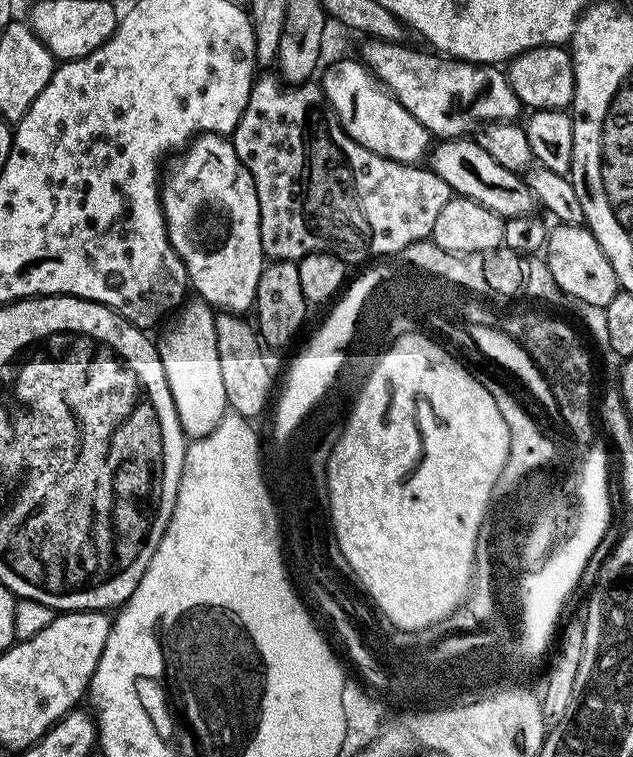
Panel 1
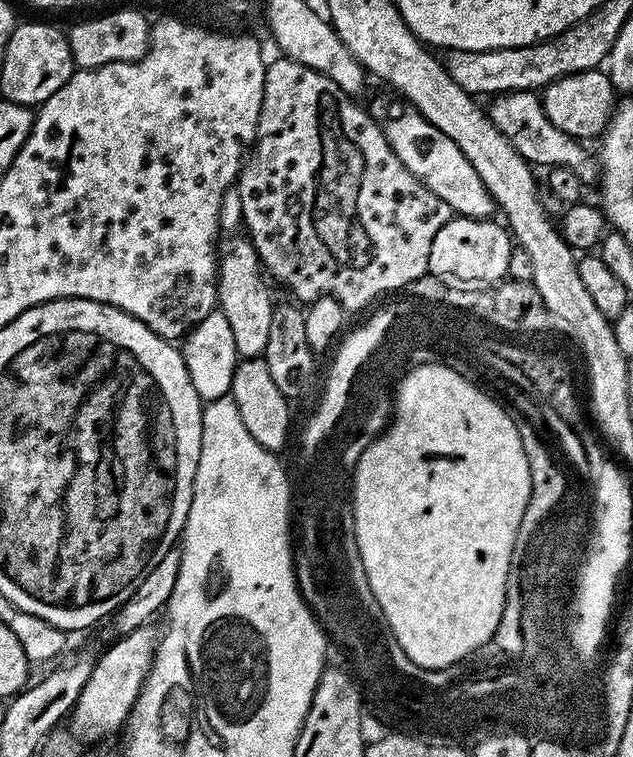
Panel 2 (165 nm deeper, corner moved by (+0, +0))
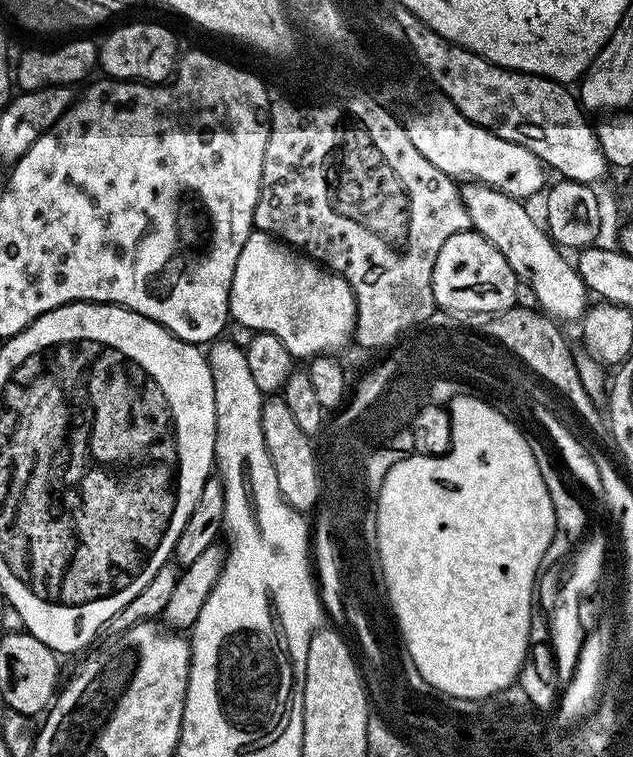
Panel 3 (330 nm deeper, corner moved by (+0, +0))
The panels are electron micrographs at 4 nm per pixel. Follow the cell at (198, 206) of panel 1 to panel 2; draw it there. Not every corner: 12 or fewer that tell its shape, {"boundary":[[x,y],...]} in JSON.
{"boundary":[[247,237],[218,246],[217,303],[237,355],[261,357],[274,301]]}

